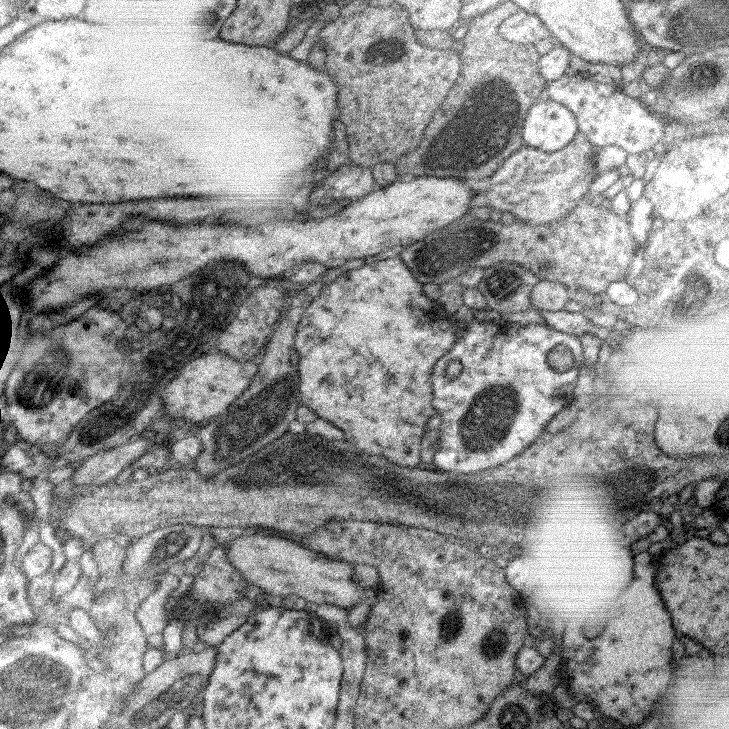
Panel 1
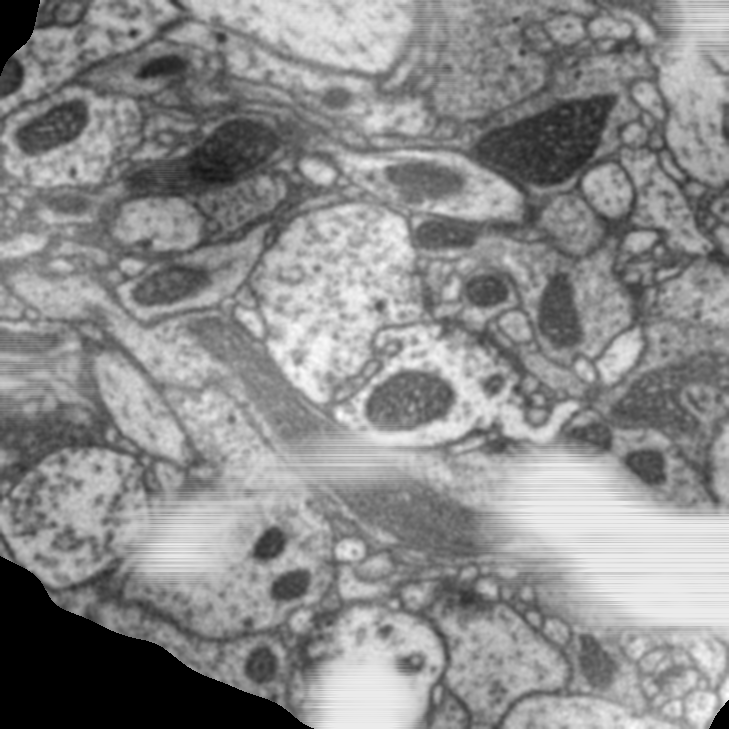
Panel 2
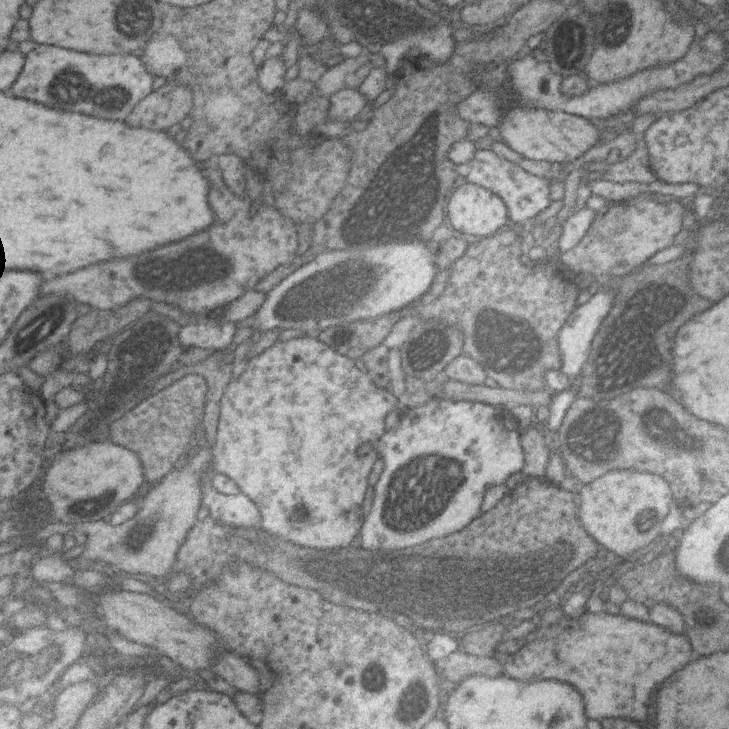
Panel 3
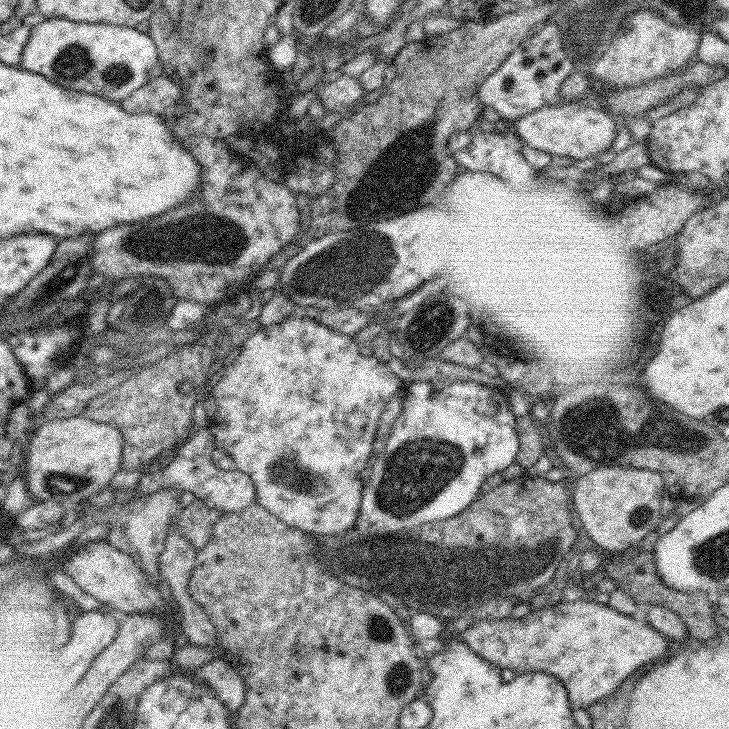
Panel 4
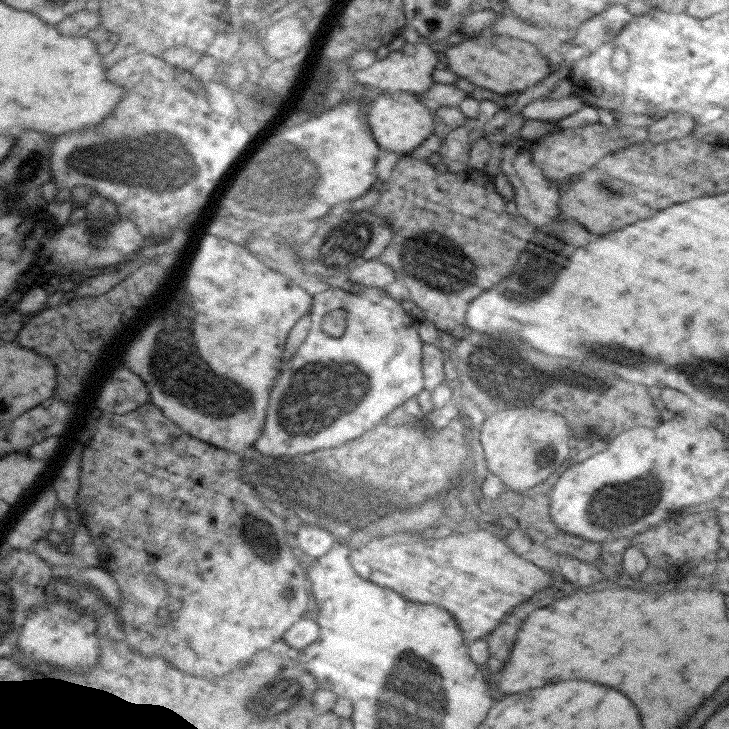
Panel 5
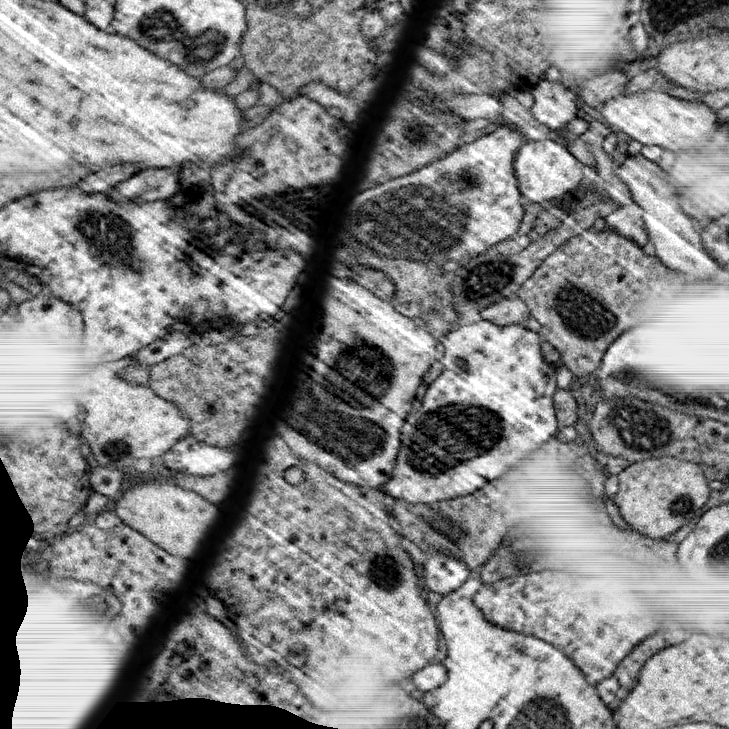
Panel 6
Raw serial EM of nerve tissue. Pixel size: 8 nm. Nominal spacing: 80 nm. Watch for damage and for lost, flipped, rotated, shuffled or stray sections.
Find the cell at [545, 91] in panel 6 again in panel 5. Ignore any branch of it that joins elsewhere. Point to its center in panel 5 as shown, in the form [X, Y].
[408, 71]

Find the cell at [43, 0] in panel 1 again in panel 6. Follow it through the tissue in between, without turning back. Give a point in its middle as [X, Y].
[101, 5]

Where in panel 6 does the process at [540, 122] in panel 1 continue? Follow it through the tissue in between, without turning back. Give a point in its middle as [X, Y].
[544, 169]

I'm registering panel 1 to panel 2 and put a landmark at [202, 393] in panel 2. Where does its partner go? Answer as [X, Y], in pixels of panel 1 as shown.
[317, 517]

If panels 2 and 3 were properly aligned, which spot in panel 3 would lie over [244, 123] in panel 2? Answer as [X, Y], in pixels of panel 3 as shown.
[130, 343]

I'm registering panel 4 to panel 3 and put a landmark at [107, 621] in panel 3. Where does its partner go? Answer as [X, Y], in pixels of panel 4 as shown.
[97, 595]

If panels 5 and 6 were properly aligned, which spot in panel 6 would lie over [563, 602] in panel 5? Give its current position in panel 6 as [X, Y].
[696, 645]

